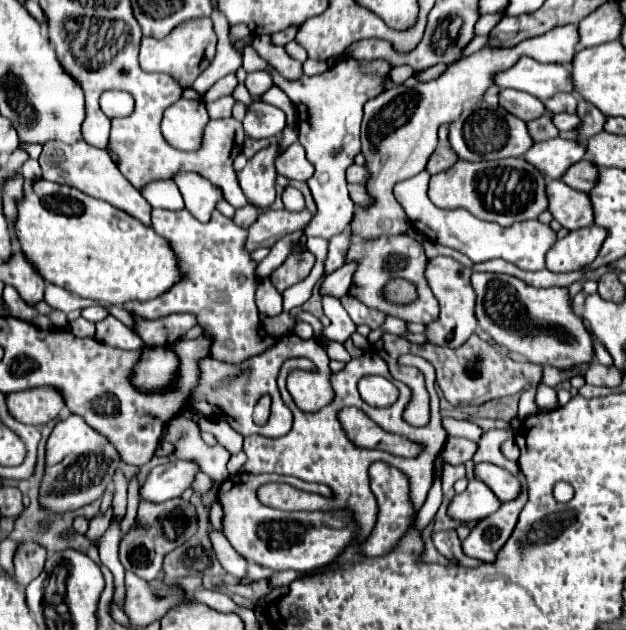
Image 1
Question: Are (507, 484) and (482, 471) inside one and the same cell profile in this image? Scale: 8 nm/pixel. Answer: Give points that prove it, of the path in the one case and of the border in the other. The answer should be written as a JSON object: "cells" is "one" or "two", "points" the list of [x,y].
{"cells":"one","points":[[496,478]]}

